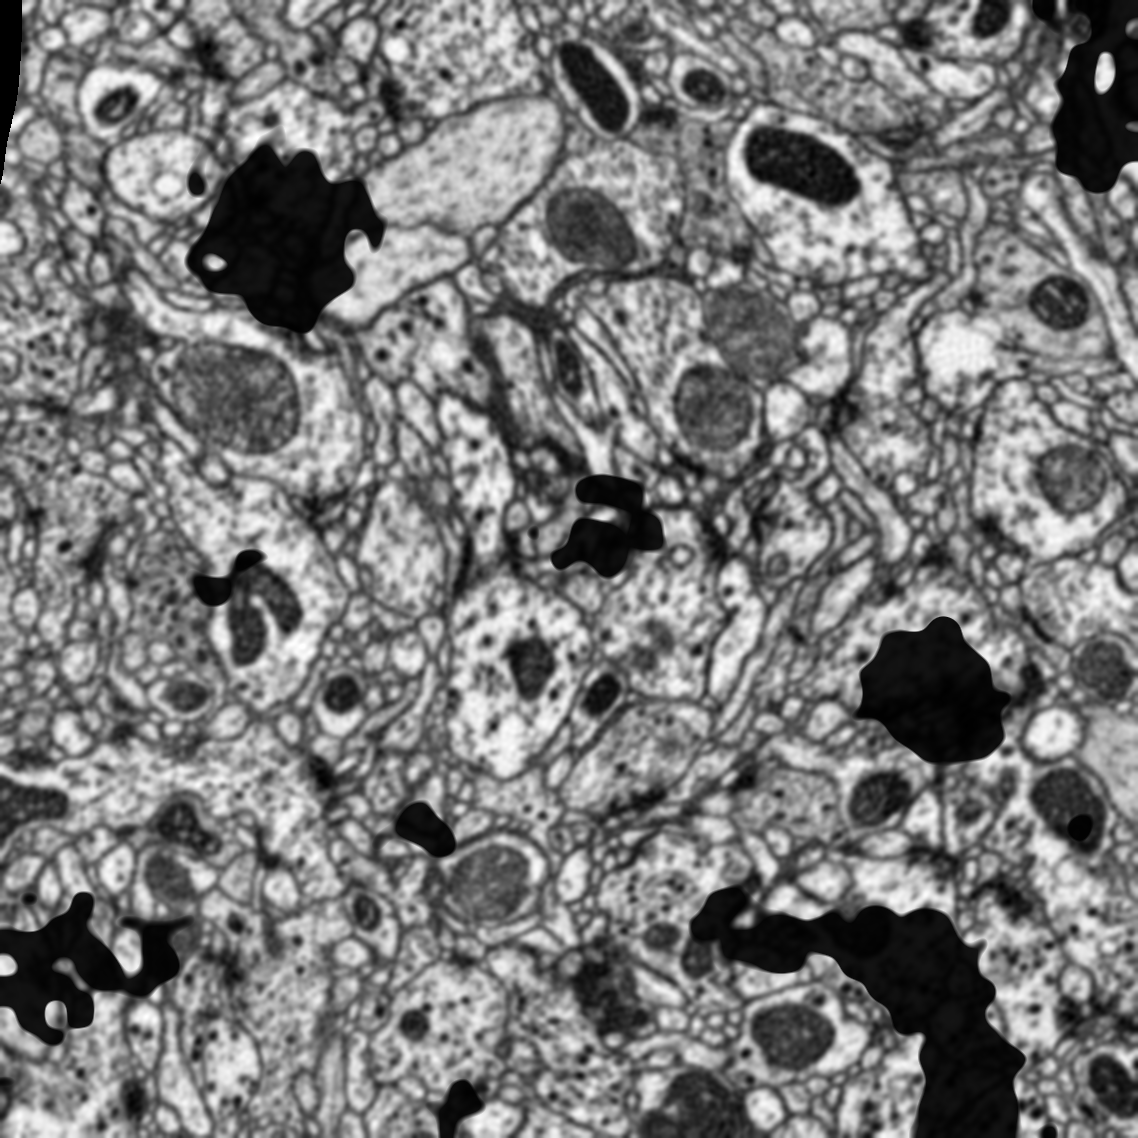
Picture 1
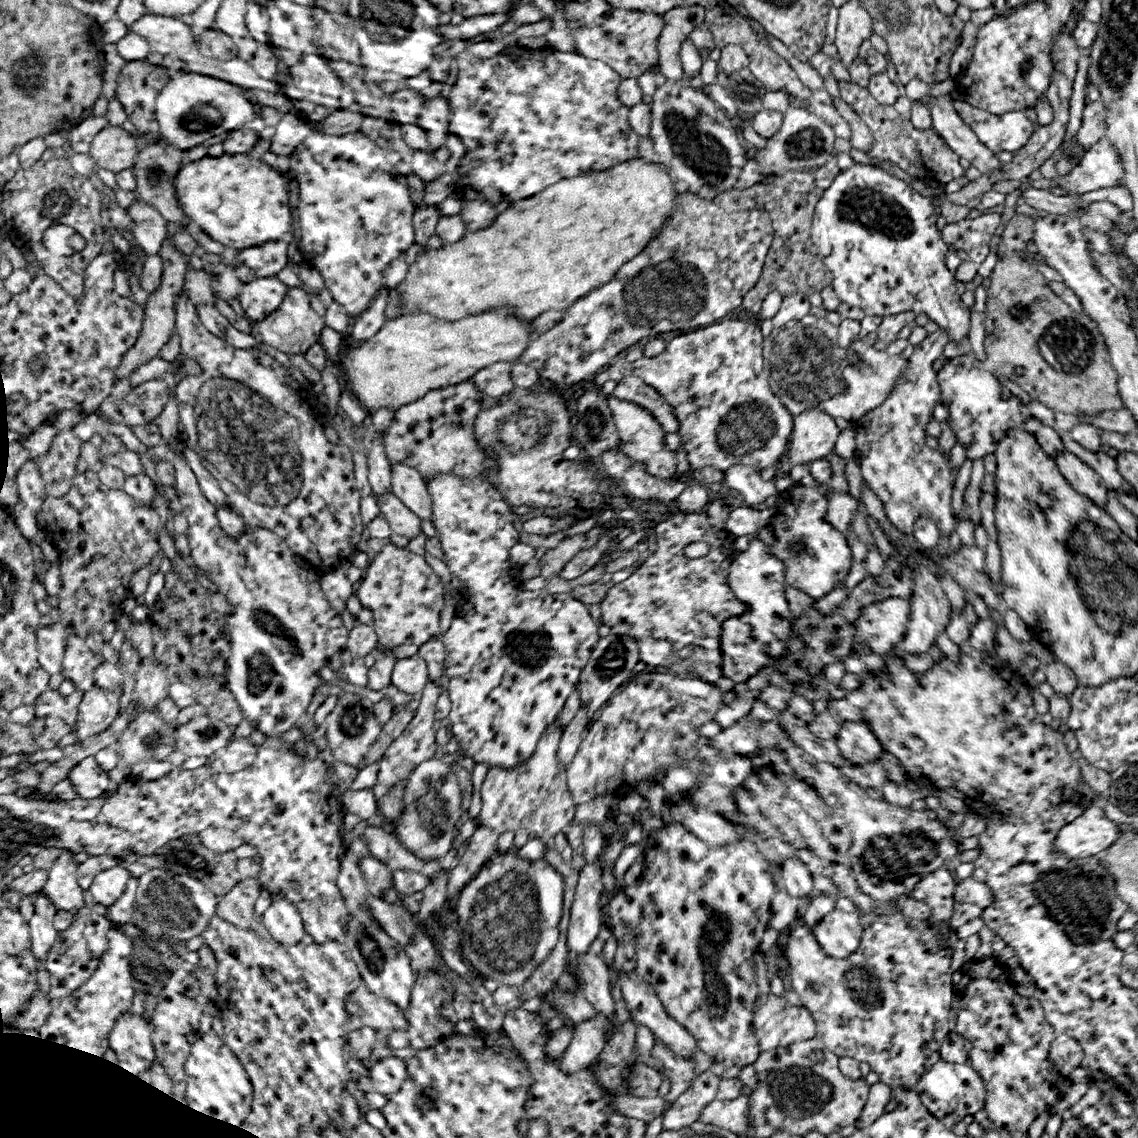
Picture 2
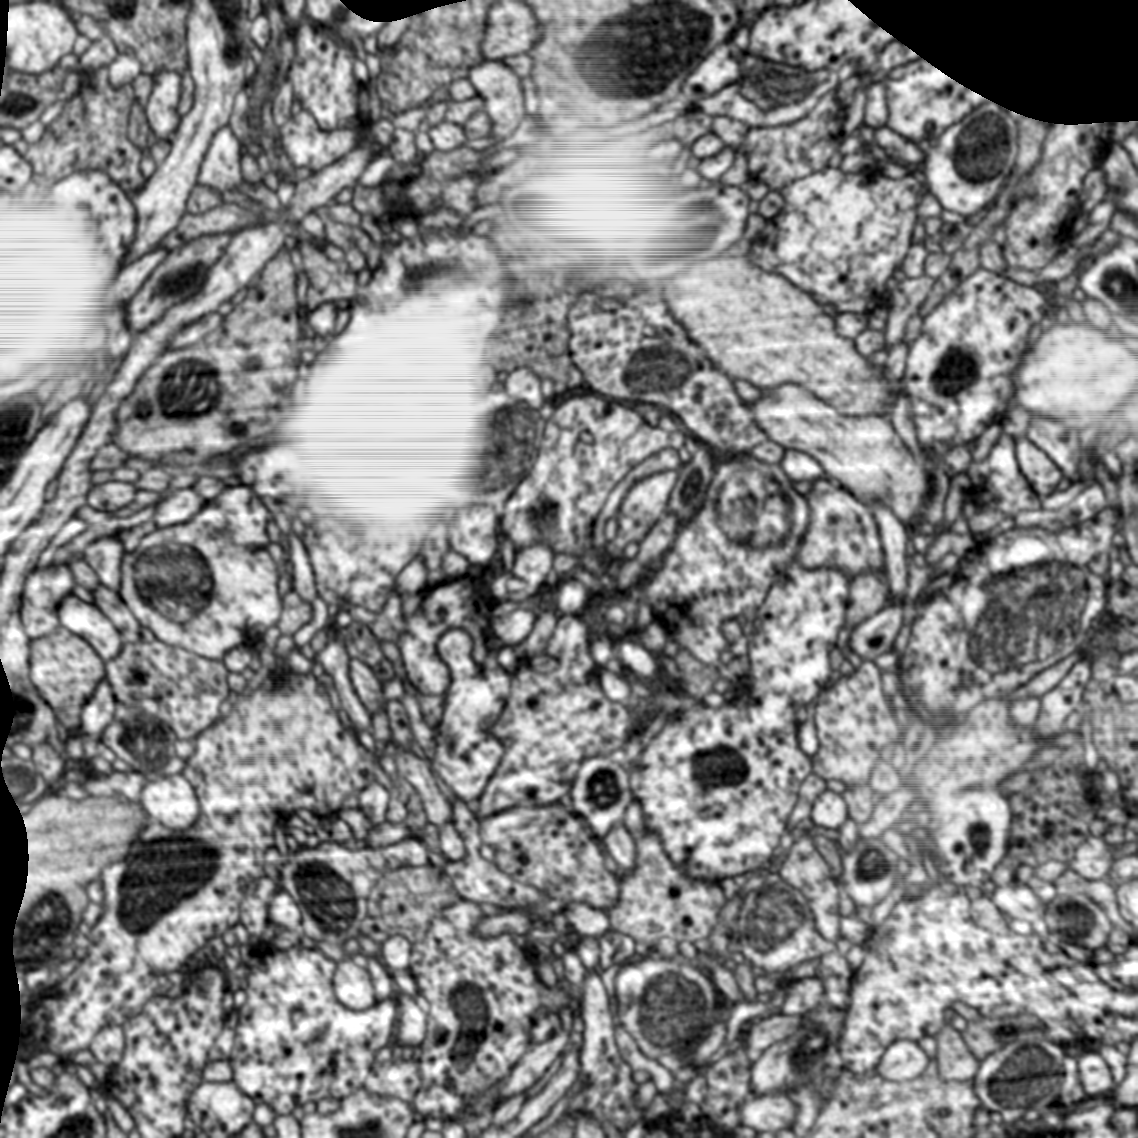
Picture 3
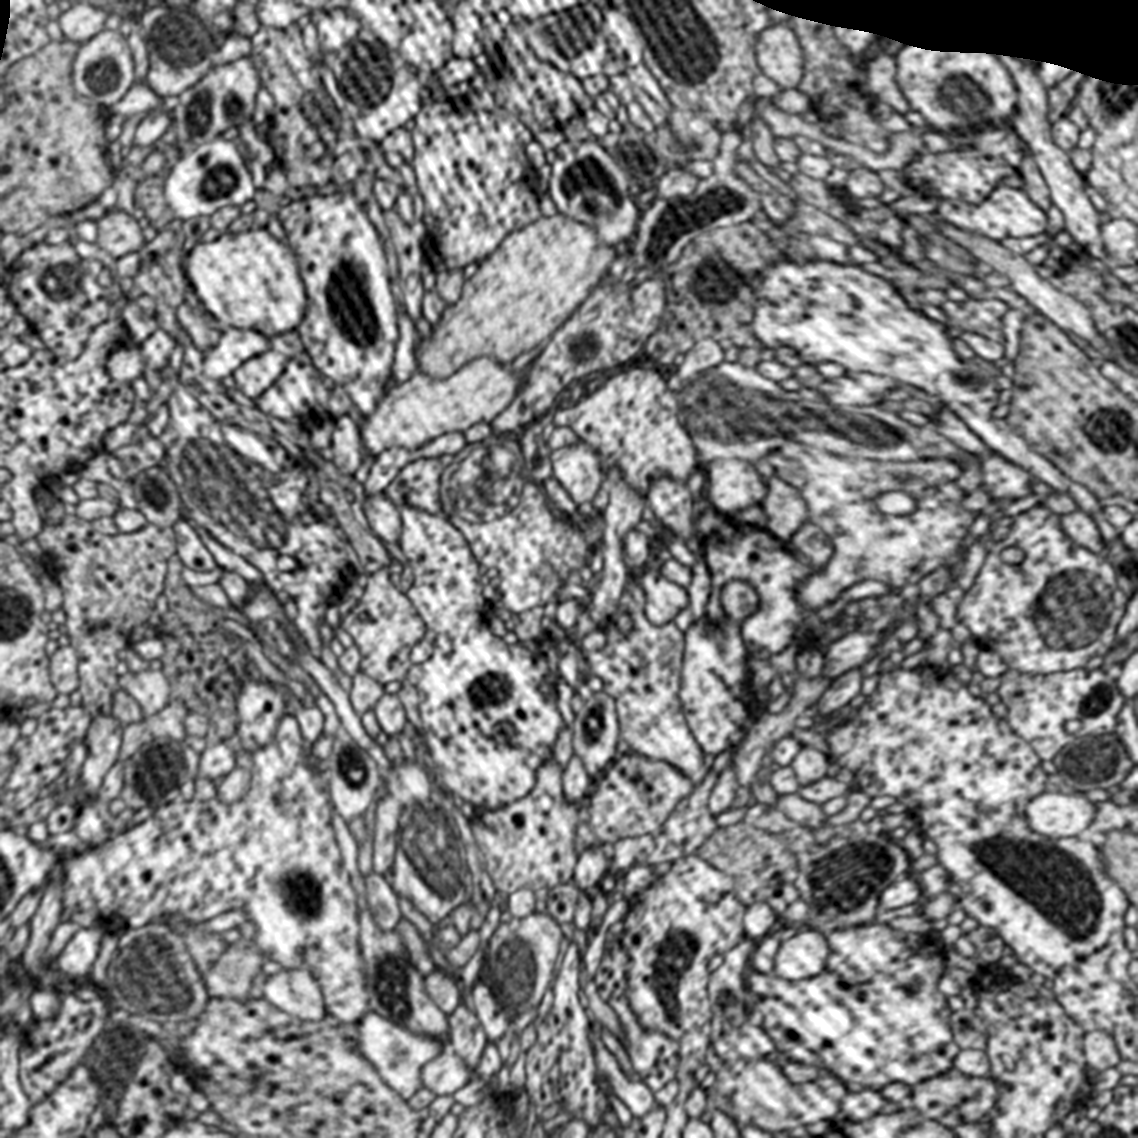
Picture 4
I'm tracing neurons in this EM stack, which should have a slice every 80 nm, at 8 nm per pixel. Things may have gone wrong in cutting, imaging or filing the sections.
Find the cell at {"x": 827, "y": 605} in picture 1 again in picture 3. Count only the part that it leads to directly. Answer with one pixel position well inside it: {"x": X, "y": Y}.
{"x": 368, "y": 690}

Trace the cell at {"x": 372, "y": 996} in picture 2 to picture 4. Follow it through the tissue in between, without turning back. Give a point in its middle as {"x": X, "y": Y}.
{"x": 446, "y": 1075}

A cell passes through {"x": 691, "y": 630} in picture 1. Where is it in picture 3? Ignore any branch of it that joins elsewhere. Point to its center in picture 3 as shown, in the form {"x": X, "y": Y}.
{"x": 554, "y": 723}

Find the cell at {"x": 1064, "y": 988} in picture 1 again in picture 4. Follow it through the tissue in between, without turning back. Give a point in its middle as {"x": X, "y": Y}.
{"x": 1100, "y": 1051}

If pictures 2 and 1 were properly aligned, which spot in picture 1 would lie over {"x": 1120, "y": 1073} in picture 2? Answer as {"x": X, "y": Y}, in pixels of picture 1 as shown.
{"x": 1135, "y": 1000}

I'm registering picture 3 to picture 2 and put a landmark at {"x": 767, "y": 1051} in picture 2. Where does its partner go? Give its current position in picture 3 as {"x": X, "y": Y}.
{"x": 407, "y": 1103}

